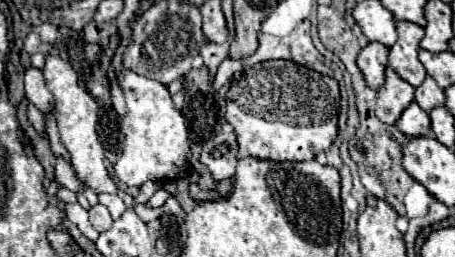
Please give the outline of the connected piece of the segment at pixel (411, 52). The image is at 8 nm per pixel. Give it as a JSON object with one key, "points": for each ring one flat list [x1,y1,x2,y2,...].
{"points":[[397,21,397,33,399,39,393,47,389,47,389,59,387,65,409,85,419,87,425,79,425,67,417,59,419,41,425,35,423,27,409,23,409,21]]}

